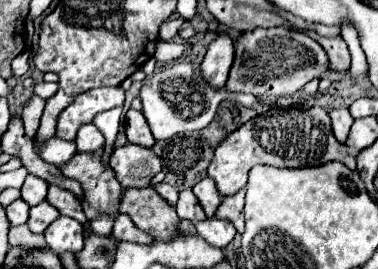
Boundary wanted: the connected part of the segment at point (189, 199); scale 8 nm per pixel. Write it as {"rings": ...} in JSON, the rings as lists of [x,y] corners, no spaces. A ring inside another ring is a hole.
{"rings":[[[192,189],[180,191],[180,199],[176,203],[176,211],[178,211],[178,217],[180,219],[188,219],[192,223],[198,223],[198,221],[204,221],[206,219],[206,213],[200,207],[200,203],[198,203],[196,195],[192,193]],[[194,215],[202,215],[202,217],[194,217]]]}

